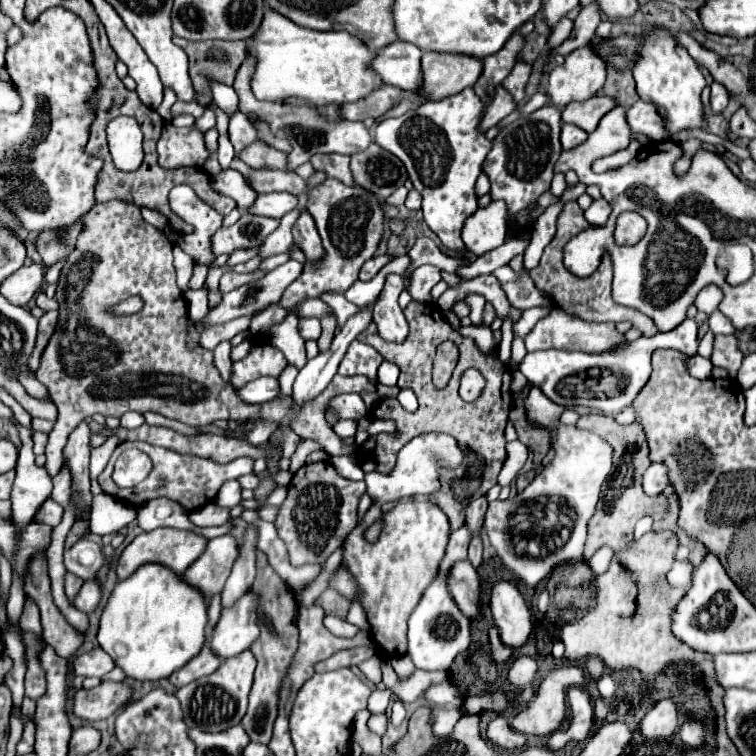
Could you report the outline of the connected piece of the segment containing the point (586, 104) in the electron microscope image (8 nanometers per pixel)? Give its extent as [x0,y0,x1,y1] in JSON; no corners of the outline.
[562,97,618,133]

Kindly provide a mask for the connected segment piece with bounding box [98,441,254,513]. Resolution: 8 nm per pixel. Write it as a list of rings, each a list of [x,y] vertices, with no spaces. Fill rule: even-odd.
[[[124,441],[124,443],[120,443],[120,445],[114,449],[114,453],[112,453],[108,465],[106,465],[106,469],[104,469],[102,475],[98,477],[98,483],[100,483],[100,487],[102,487],[102,491],[104,491],[106,495],[112,495],[114,499],[118,499],[118,501],[122,501],[124,505],[130,505],[130,507],[134,507],[134,509],[142,507],[142,505],[148,503],[150,499],[168,497],[168,499],[180,503],[186,513],[192,513],[192,511],[204,507],[206,503],[214,501],[216,495],[218,495],[218,491],[220,491],[220,487],[222,487],[226,481],[238,479],[238,477],[242,477],[242,475],[246,475],[246,473],[252,473],[252,471],[254,471],[254,459],[250,459],[250,457],[238,457],[238,459],[226,463],[226,465],[220,465],[220,463],[214,463],[212,459],[204,459],[204,457],[198,457],[198,455],[180,455],[180,453],[176,453],[176,451],[170,451],[170,449],[164,449],[164,447],[156,447],[156,445],[150,445],[150,443],[144,443],[144,441]],[[130,447],[136,447],[136,449],[144,451],[144,453],[152,459],[152,465],[154,465],[154,467],[152,467],[150,475],[144,479],[144,483],[140,483],[138,487],[134,487],[134,489],[120,489],[120,487],[114,485],[114,481],[112,481],[112,469],[114,469],[114,463],[116,463],[118,455],[120,455],[122,451],[130,449]]]

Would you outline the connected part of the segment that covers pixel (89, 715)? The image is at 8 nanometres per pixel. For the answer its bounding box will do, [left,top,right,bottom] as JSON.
[74,681,132,721]

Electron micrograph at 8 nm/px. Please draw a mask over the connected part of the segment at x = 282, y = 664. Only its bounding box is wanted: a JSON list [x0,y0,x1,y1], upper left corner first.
[242,551,298,745]

